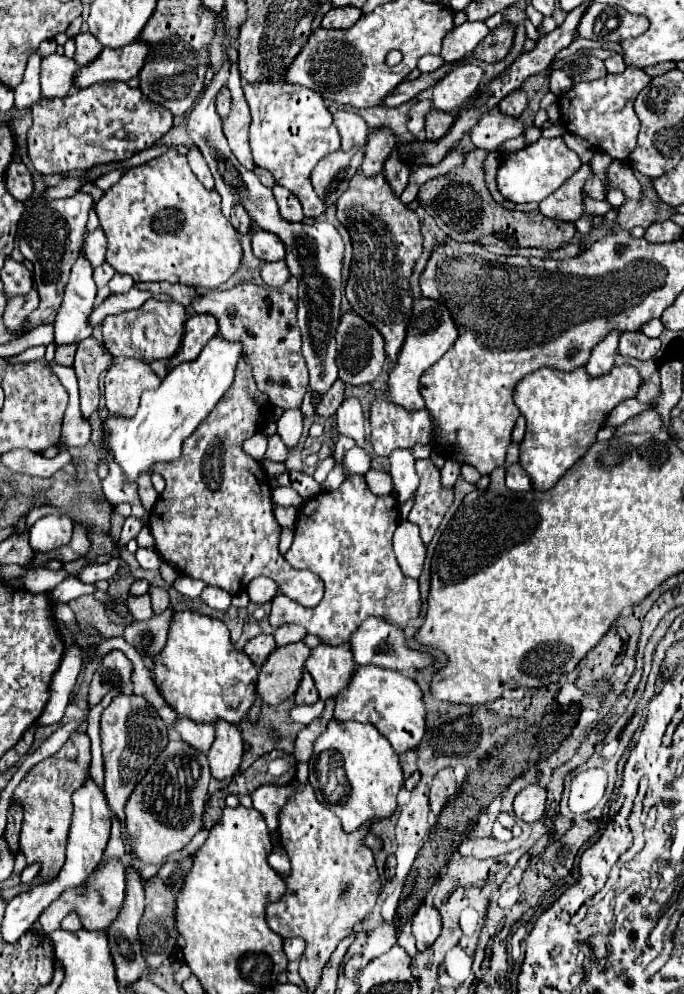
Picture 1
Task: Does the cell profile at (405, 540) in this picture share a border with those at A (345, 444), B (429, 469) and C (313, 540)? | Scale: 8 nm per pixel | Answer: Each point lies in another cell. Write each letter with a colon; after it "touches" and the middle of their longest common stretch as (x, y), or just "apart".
A: apart
B: touches (418, 530)
C: touches (397, 560)

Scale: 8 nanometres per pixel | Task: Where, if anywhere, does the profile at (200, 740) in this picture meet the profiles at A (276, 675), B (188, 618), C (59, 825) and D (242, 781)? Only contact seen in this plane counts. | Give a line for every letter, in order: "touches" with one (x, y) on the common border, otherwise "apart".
A: apart
B: touches (194, 721)
C: apart
D: apart

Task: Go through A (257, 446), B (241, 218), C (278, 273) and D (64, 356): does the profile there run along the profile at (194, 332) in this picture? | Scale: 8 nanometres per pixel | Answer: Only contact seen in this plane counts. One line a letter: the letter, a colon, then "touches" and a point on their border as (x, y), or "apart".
A: apart
B: apart
C: apart
D: apart

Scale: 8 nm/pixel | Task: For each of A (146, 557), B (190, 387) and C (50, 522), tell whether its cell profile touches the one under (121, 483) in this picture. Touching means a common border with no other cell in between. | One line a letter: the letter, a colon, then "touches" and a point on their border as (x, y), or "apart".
A: apart
B: touches (123, 472)
C: apart

